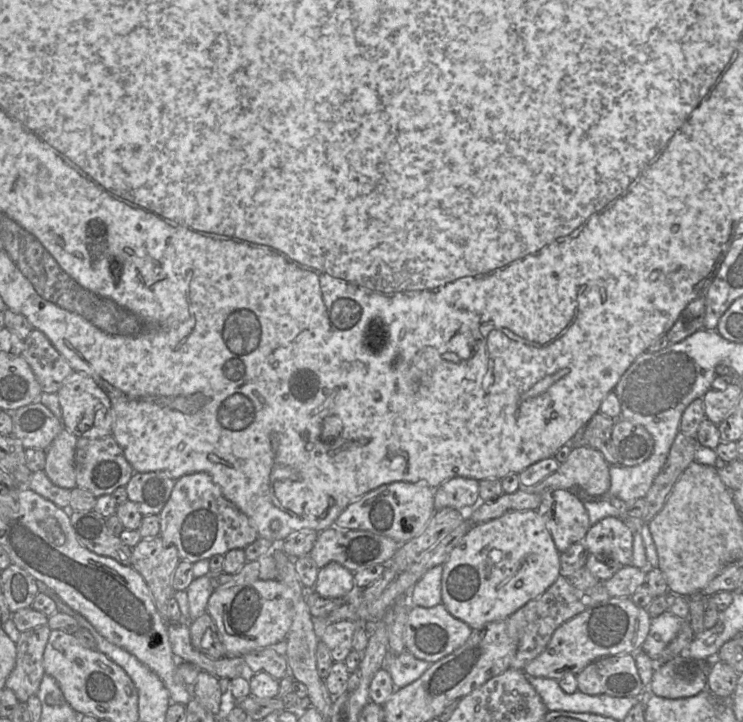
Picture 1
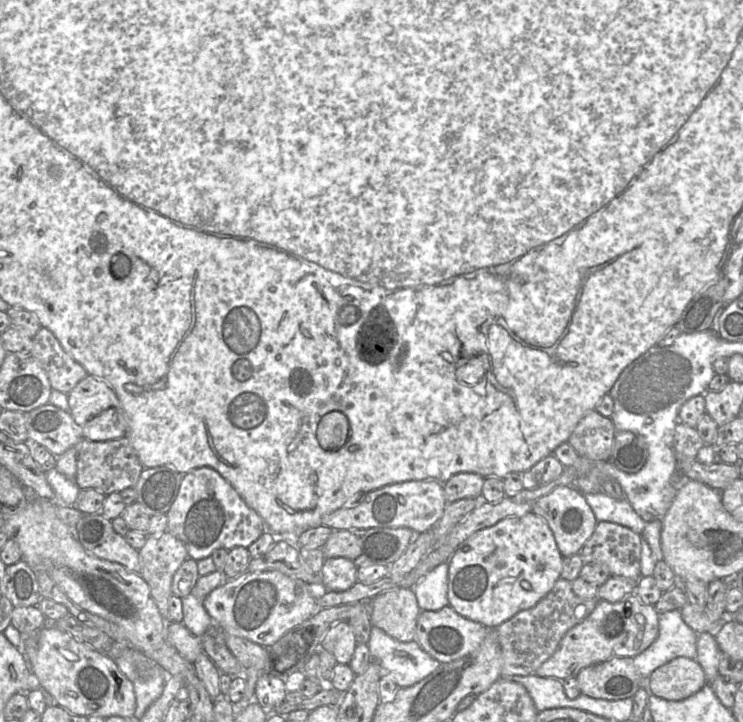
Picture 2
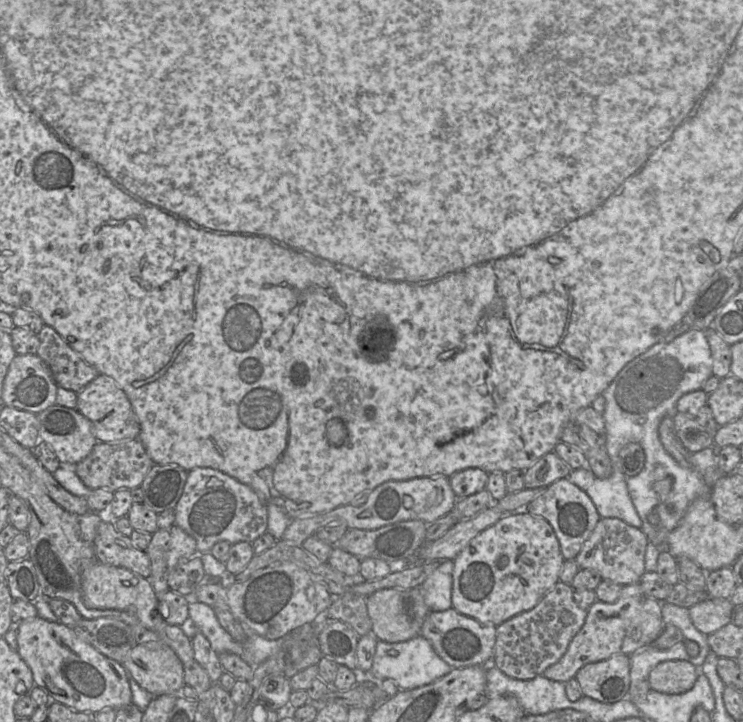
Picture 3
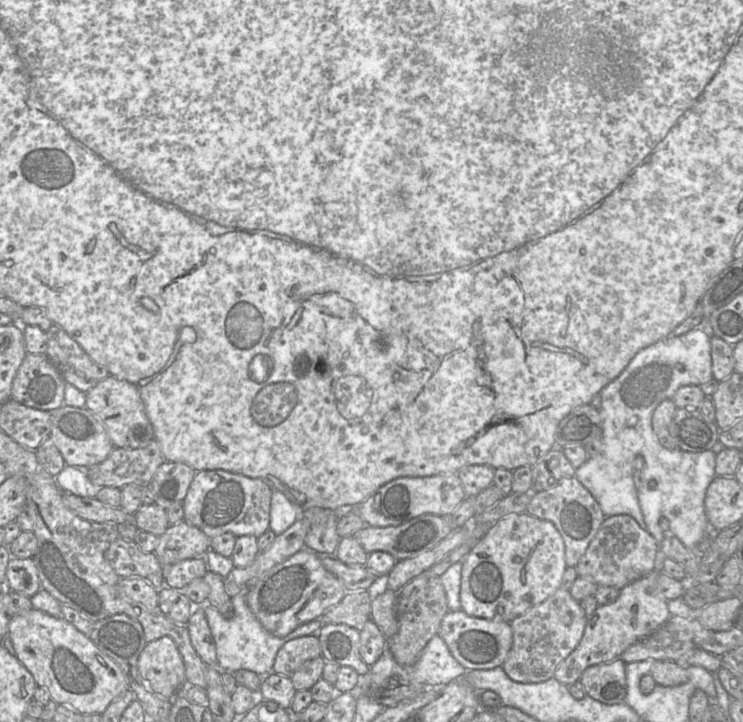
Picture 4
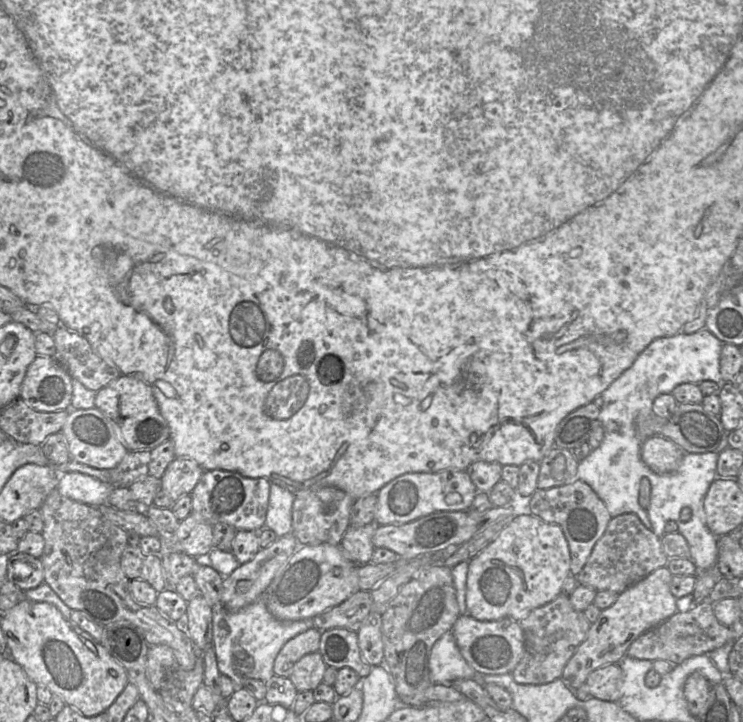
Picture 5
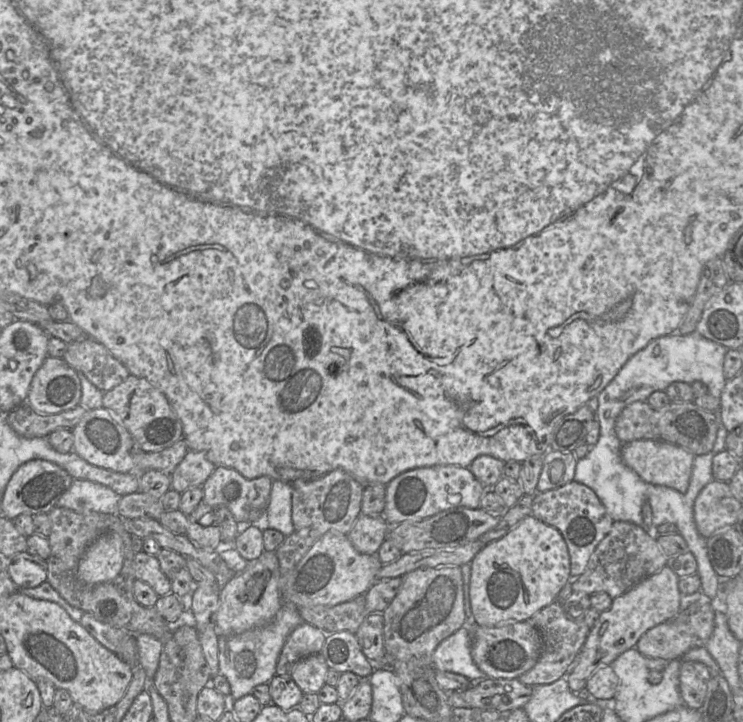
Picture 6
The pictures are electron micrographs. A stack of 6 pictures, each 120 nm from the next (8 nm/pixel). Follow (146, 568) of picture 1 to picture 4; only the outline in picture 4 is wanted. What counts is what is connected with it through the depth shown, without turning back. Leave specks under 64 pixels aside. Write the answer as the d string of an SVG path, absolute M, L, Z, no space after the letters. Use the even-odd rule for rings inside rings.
M182 520L159 537L154 554L165 568L185 559L204 557L211 548L210 540L199 528Z

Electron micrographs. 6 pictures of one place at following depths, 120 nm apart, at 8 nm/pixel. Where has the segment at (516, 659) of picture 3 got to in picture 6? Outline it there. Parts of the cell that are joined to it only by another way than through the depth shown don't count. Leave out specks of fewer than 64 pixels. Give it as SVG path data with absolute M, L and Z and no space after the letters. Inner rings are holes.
M556 601L542 608L525 621L529 621L539 631L542 639L542 651L536 664L520 675L518 679L531 686L557 681L571 669L572 663L586 641L590 628L583 618L577 620L569 618L563 606Z

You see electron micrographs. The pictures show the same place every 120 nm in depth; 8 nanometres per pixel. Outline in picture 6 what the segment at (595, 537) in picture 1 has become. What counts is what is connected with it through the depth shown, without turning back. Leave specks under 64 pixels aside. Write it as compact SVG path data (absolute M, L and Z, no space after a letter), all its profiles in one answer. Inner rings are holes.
M614 521L609 533L590 556L585 571L579 577L573 578L572 592L583 592L589 596L605 592L614 599L657 573L667 565L668 557L661 550L656 538L636 524Z

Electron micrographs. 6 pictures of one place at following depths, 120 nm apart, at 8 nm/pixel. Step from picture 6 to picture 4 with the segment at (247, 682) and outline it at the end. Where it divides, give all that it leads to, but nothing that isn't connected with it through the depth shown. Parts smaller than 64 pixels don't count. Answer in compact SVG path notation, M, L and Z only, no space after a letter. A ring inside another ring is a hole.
M227 584L227 594L232 597L233 616L225 618L217 609L210 605L204 607L205 615L215 642L217 667L222 671L234 673L245 669L266 676L273 672L275 657L279 649L288 641L311 634L317 634L322 626L320 619L304 623L285 637L276 637L266 630L255 617L247 604L247 587L236 587Z

